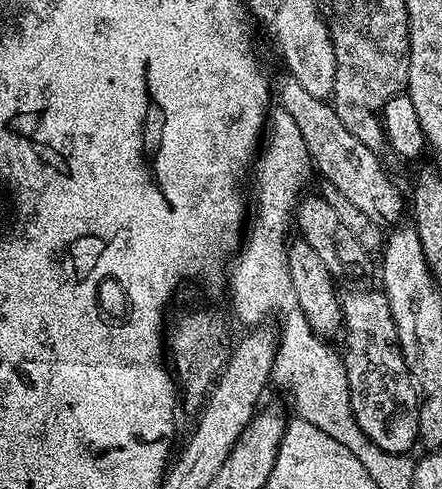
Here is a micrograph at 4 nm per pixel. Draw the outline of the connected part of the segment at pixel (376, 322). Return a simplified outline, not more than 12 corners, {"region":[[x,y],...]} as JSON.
{"region":[[342,295],[353,418],[381,451],[418,441],[389,301]]}

